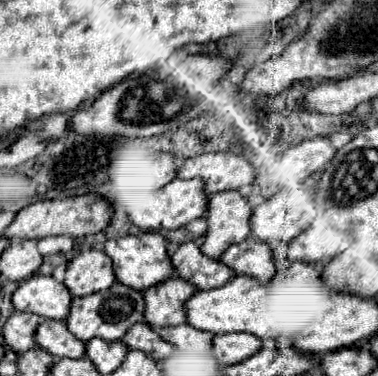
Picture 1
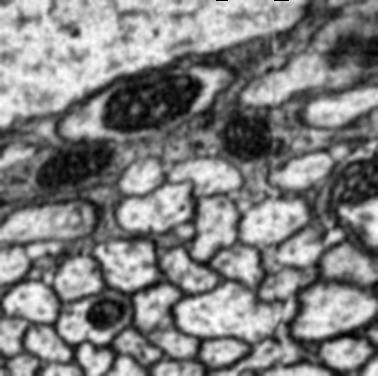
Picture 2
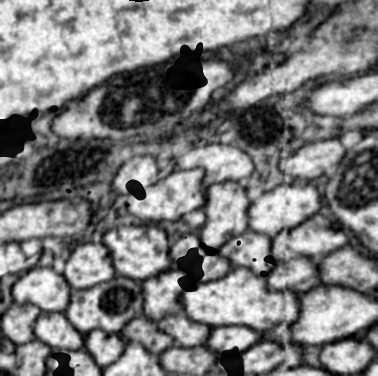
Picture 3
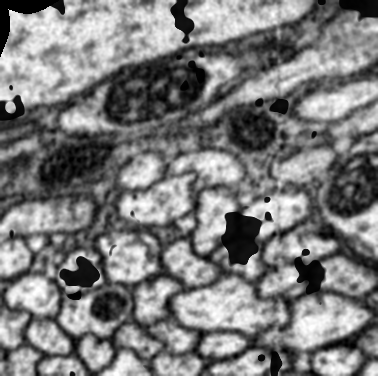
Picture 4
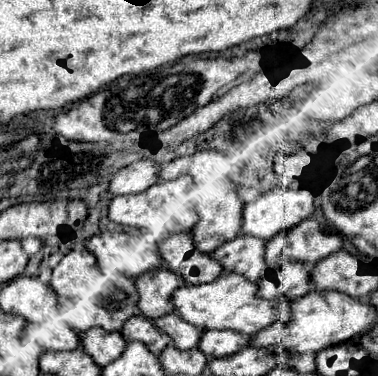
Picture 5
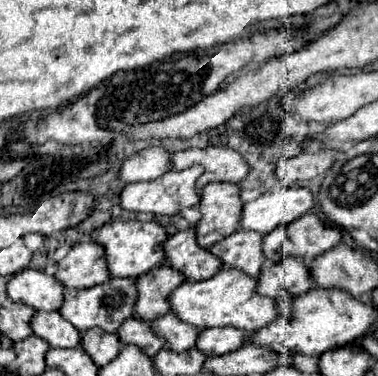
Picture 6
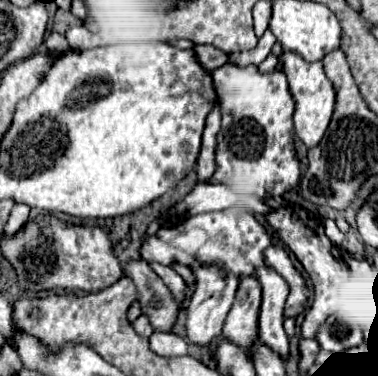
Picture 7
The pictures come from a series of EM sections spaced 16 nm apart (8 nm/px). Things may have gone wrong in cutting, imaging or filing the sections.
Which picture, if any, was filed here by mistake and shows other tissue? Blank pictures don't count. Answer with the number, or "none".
7

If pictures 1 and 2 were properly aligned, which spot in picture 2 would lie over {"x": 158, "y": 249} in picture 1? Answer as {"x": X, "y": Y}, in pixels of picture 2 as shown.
{"x": 148, "y": 253}

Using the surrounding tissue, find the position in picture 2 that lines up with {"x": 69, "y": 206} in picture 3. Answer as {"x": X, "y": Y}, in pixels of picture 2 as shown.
{"x": 71, "y": 209}

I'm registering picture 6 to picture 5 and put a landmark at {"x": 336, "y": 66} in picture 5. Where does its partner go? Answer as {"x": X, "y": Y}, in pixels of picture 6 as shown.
{"x": 356, "y": 52}

